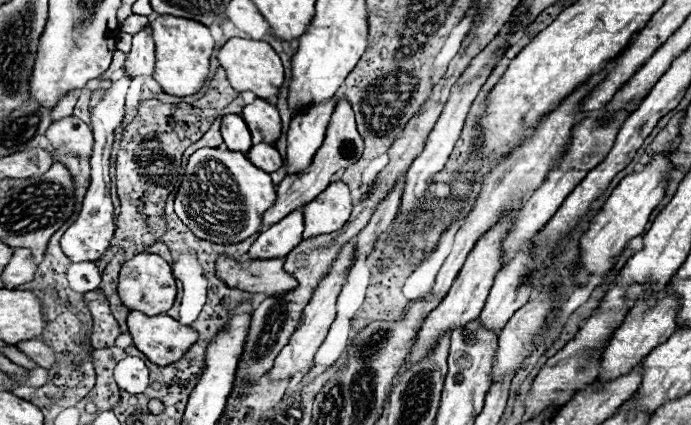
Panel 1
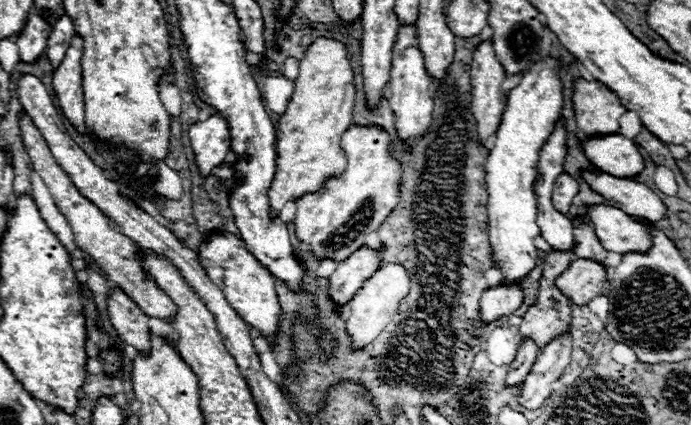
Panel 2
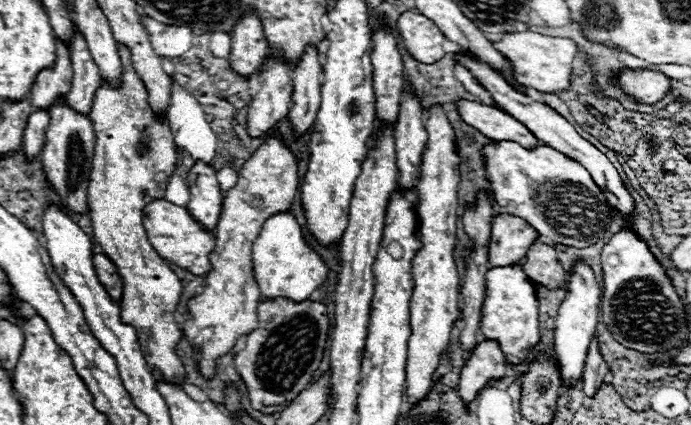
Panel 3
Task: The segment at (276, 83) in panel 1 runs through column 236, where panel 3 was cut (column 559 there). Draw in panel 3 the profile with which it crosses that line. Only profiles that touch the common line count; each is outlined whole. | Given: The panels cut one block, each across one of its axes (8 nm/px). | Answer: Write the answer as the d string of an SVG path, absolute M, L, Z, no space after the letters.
M516 32L516 34L504 34L500 42L494 42L494 46L508 56L510 64L516 68L514 78L526 86L540 92L560 92L568 90L572 84L572 62L578 54L578 46L568 38L552 38L542 36L536 32Z

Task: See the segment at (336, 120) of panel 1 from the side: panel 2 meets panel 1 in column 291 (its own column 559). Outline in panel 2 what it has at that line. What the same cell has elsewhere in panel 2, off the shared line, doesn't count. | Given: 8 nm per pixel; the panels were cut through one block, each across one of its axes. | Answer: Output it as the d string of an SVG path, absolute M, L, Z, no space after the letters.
M560 174L554 182L552 188L552 204L556 210L568 214L570 206L572 206L572 198L578 194L578 182L574 178L570 178L568 174Z

